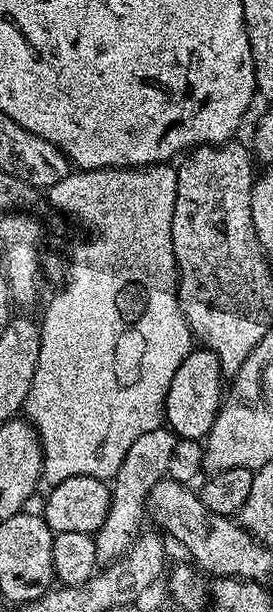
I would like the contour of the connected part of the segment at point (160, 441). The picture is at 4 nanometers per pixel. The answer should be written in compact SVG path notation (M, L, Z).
M162 426L155 430L147 430L147 434L135 438L131 450L127 450L127 458L123 458L117 475L111 481L113 501L107 514L107 522L103 522L103 526L95 534L98 561L118 560L137 539L142 531L141 519L144 521L147 516L145 511L147 494L151 494L151 486L155 486L155 482L168 477L167 465L171 463L171 450L175 450L177 442L178 437L174 436L173 429Z

